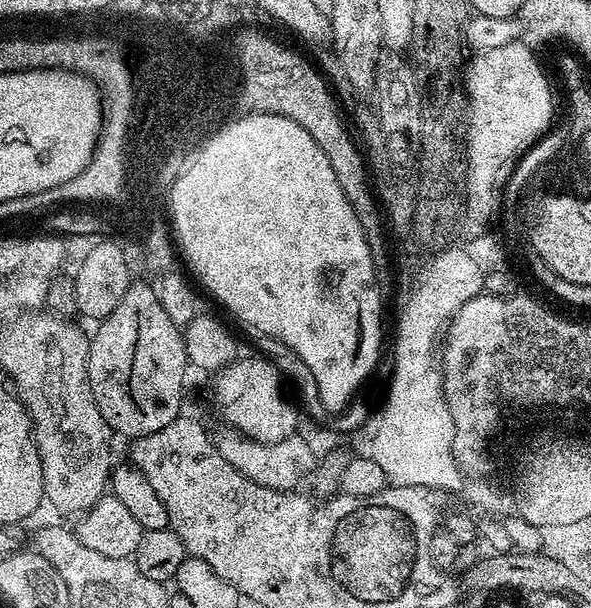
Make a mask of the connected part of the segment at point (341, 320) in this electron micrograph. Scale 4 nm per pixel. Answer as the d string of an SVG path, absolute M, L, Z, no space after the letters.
M254 113L248 117L242 117L236 124L232 124L227 128L225 133L219 133L215 143L212 144L209 151L203 152L201 163L195 166L192 174L188 179L181 183L181 188L177 191L177 195L173 198L173 211L180 220L179 237L181 241L187 245L187 257L190 261L195 261L195 275L200 286L204 285L233 316L239 321L244 321L251 329L256 329L256 334L264 337L272 337L277 339L285 347L289 347L295 352L295 355L301 359L301 363L305 363L305 367L309 367L309 371L313 375L313 379L317 383L317 391L319 392L319 403L323 406L328 414L338 415L351 404L353 398L360 392L359 389L370 378L371 373L375 369L375 365L379 362L381 346L383 341L383 301L379 298L379 289L375 286L375 261L371 258L372 242L368 241L367 233L363 230L363 224L357 219L357 215L353 211L353 207L349 203L349 199L345 195L345 191L341 191L341 183L337 183L337 175L333 175L333 167L329 167L329 159L325 155L325 151L321 151L321 147L317 147L317 143L313 143L311 137L300 134L298 126L281 115L273 115L272 113Z

